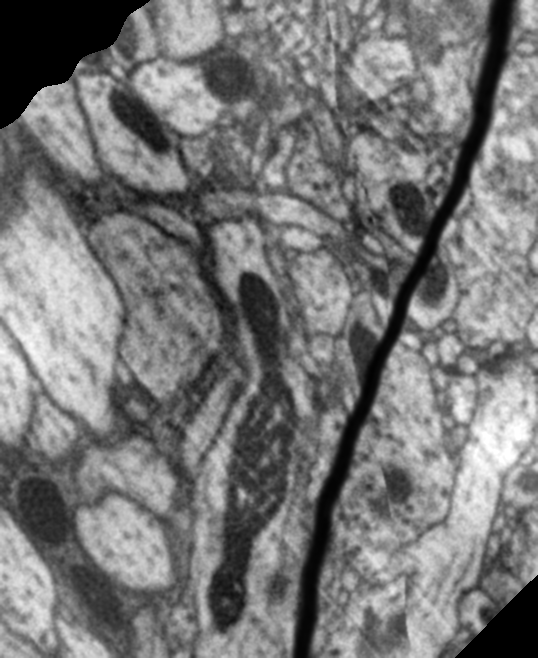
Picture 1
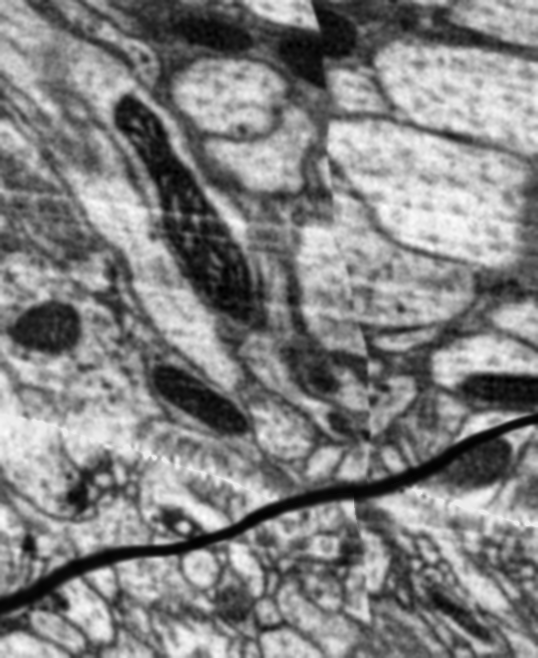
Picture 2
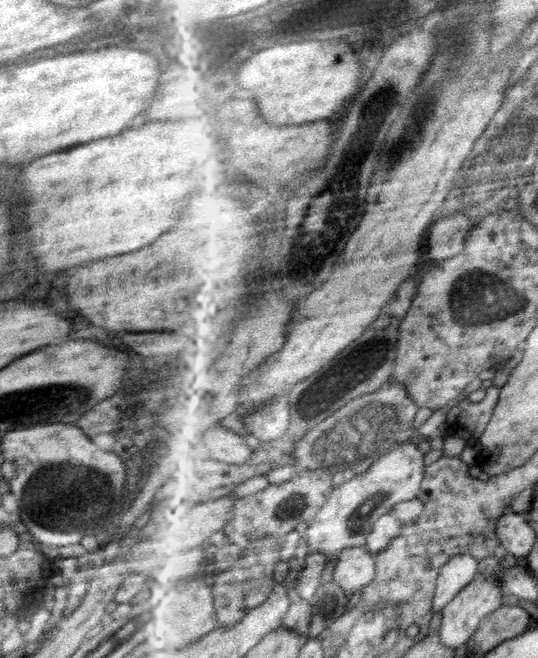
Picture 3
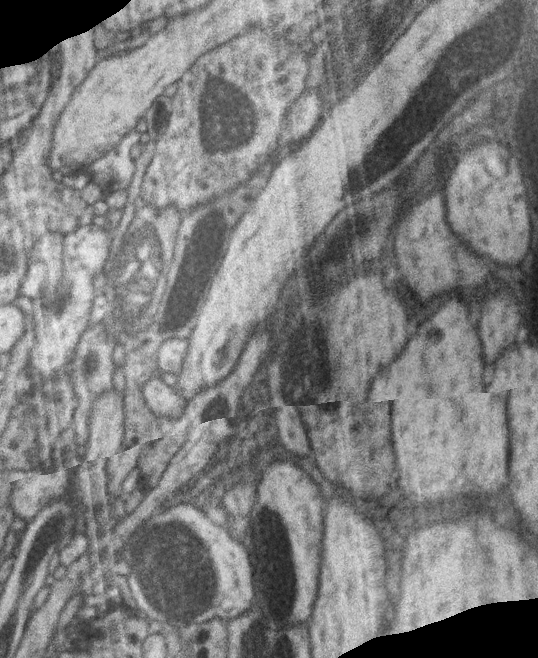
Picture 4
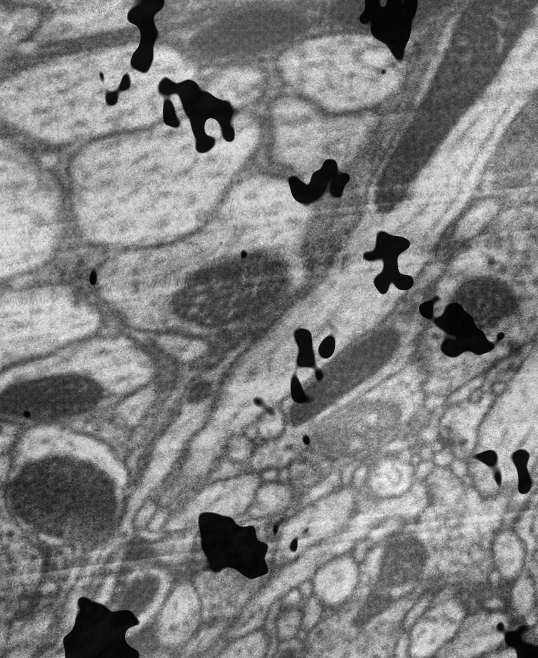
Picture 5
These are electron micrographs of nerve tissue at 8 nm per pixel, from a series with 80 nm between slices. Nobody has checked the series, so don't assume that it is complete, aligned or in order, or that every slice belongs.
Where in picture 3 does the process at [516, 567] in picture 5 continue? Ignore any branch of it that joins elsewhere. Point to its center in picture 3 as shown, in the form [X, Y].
[513, 532]

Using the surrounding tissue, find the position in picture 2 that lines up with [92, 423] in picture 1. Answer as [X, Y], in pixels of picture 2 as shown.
[350, 130]

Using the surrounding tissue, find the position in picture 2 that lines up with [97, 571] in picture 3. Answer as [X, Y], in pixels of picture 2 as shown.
[455, 532]

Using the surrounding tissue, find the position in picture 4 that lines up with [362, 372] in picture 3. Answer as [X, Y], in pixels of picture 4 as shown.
[195, 253]

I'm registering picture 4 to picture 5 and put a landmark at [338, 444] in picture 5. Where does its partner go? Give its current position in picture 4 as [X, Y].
[128, 294]

